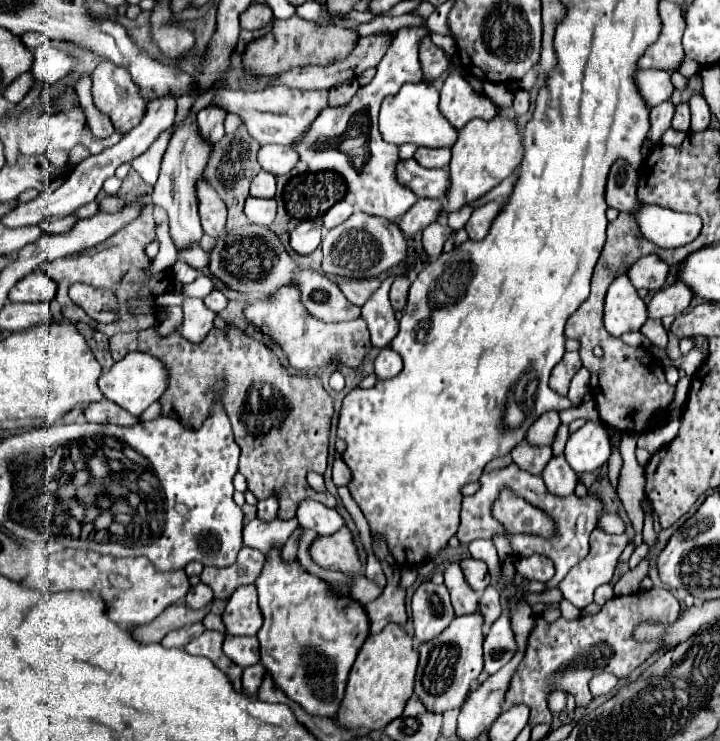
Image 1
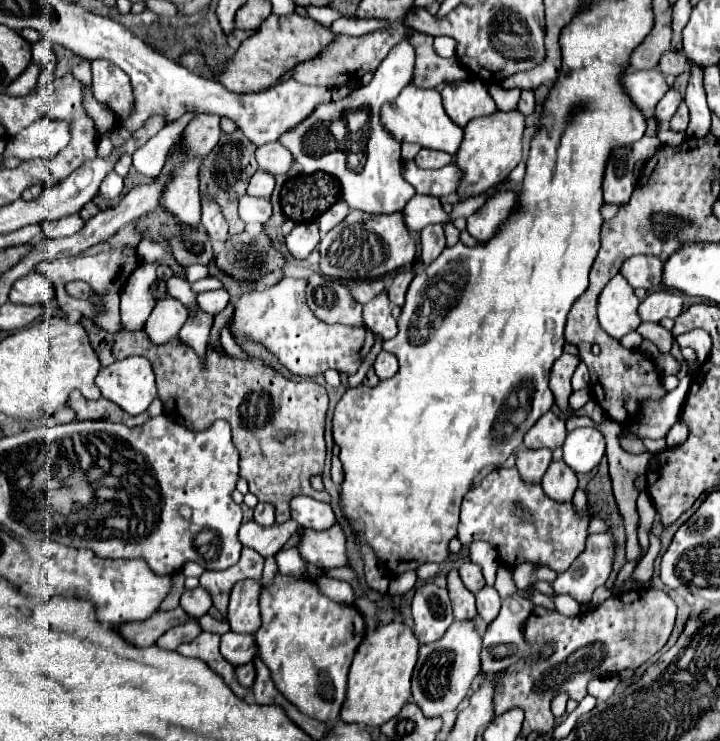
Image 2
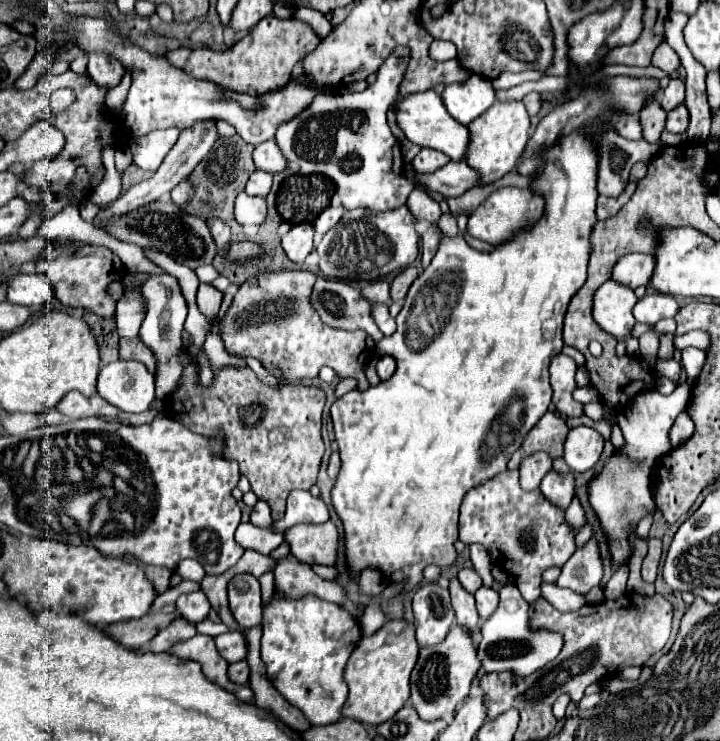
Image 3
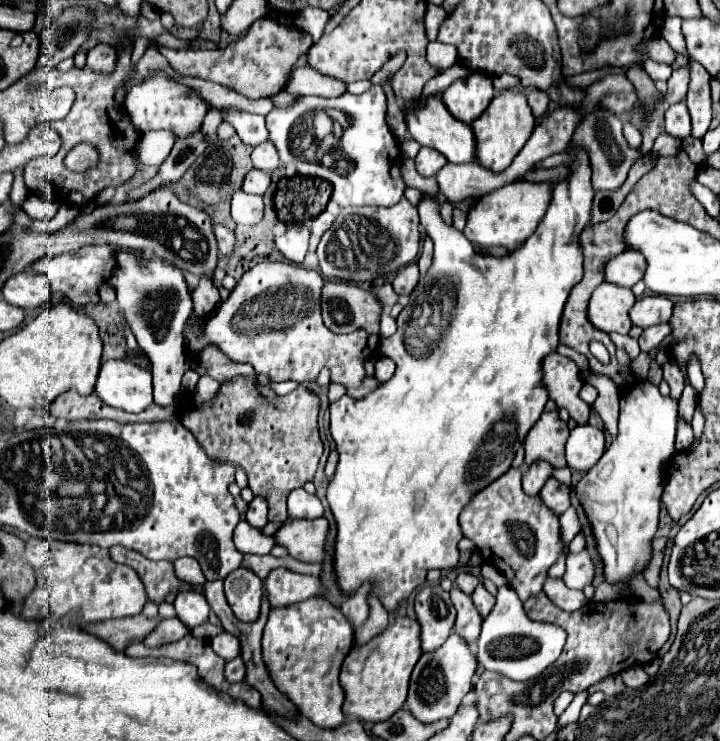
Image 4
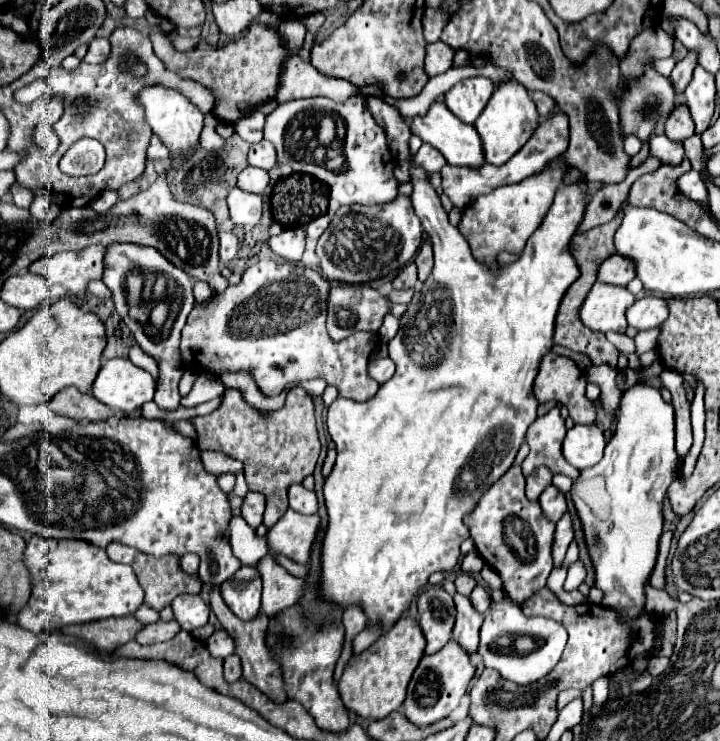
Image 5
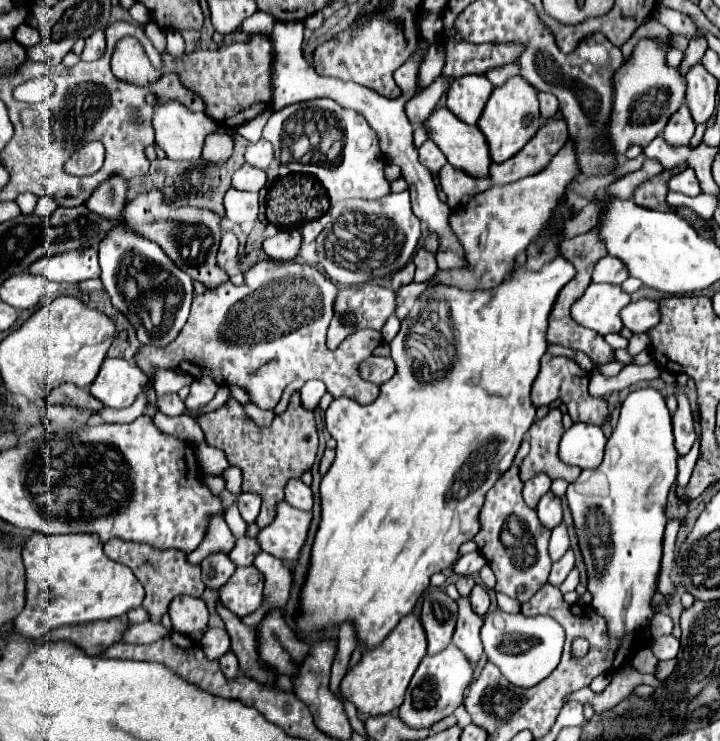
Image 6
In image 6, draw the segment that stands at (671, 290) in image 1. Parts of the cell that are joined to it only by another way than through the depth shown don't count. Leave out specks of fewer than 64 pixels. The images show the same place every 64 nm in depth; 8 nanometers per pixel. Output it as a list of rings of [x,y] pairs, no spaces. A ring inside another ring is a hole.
[[[642,298],[638,302],[630,302],[622,312],[622,322],[634,334],[646,332],[660,322],[660,304],[650,298]]]

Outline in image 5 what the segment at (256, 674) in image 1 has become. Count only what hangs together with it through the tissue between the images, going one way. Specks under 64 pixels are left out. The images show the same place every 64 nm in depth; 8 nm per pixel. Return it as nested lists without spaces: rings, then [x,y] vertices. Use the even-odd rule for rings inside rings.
[[[236,654],[228,656],[224,660],[224,678],[226,682],[236,682],[242,676],[242,666],[240,666],[240,658]]]

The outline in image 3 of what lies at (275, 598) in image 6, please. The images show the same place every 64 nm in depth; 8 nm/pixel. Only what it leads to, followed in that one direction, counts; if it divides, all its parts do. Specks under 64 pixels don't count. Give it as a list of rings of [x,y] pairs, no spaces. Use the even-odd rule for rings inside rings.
[[[292,554],[276,560],[274,576],[276,576],[276,590],[292,598],[302,598],[304,594],[316,594],[322,600],[328,600],[334,604],[344,604],[348,598],[346,590],[338,582],[316,576],[312,572],[312,566],[300,562]]]

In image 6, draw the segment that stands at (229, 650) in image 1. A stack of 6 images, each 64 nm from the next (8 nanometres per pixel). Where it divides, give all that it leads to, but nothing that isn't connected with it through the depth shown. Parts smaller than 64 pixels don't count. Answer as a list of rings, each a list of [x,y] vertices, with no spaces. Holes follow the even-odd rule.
[[[208,628],[204,638],[200,640],[200,646],[204,650],[204,654],[212,660],[224,656],[230,650],[230,638],[228,632],[224,628]]]

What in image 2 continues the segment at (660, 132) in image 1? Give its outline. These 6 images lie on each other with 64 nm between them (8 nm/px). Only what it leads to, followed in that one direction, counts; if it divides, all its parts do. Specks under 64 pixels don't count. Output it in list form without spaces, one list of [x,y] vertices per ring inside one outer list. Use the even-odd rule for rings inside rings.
[[[672,88],[672,90],[658,102],[658,106],[656,106],[656,110],[654,110],[654,118],[656,118],[656,122],[658,122],[658,128],[660,128],[662,124],[670,122],[670,118],[674,116],[678,104],[680,104],[680,94]]]

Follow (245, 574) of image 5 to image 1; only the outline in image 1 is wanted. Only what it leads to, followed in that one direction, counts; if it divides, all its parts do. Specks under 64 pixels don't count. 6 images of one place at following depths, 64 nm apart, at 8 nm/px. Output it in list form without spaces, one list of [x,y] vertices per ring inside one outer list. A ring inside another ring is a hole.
[[[240,586],[230,596],[226,610],[222,612],[222,622],[228,636],[256,636],[262,626],[262,614],[258,608],[256,586]]]

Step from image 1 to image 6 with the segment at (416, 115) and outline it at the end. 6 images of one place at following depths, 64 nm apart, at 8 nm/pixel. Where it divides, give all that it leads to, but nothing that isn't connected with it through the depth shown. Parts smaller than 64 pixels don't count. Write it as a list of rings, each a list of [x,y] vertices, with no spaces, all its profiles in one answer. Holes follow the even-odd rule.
[[[436,108],[424,122],[422,126],[426,128],[428,132],[428,138],[432,142],[436,142],[436,146],[444,152],[446,160],[460,168],[460,170],[466,170],[468,174],[476,176],[476,178],[484,178],[488,176],[488,166],[490,166],[490,154],[488,154],[488,144],[486,144],[486,138],[482,136],[482,132],[476,128],[476,126],[470,126],[462,120],[458,120],[448,108]]]

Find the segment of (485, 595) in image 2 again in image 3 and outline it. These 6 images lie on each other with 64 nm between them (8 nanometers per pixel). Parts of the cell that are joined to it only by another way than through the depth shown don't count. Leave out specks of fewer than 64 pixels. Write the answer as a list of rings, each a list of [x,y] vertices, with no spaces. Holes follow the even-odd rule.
[[[482,586],[480,590],[476,590],[476,606],[478,606],[478,614],[482,620],[490,618],[492,612],[496,612],[498,608],[498,592],[494,588],[486,588]]]

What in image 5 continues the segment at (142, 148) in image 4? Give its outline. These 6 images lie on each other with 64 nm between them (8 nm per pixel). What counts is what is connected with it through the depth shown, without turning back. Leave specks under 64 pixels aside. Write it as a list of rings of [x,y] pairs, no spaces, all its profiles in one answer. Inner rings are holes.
[[[152,134],[150,138],[150,144],[146,148],[146,162],[154,162],[154,160],[166,160],[170,156],[170,152],[162,146],[164,142],[160,140],[160,136]]]

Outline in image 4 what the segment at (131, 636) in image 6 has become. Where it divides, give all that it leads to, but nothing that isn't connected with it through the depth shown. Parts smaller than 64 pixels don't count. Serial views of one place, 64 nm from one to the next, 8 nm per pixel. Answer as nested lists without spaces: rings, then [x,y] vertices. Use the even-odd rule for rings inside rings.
[[[168,618],[162,620],[160,626],[156,626],[156,630],[152,634],[148,634],[148,638],[144,638],[144,644],[150,648],[158,648],[170,642],[176,642],[180,638],[184,638],[186,634],[190,634],[190,628],[184,626],[178,618]]]

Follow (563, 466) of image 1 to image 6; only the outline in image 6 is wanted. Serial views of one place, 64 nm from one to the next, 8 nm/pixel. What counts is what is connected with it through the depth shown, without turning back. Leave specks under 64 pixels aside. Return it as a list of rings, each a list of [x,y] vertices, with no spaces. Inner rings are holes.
[[[546,492],[538,506],[536,506],[536,512],[538,512],[538,518],[544,526],[548,526],[550,530],[556,528],[560,522],[562,522],[562,502],[558,496],[554,496],[552,492]]]

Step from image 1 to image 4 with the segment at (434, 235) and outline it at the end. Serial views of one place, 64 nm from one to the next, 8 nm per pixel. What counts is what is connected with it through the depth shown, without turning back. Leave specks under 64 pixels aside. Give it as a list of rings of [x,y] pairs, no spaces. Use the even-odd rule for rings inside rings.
[[[426,236],[426,238],[424,238],[424,242],[422,242],[422,254],[420,254],[420,258],[418,258],[420,276],[424,276],[424,274],[426,274],[426,270],[428,270],[430,262],[432,262],[432,240]]]

